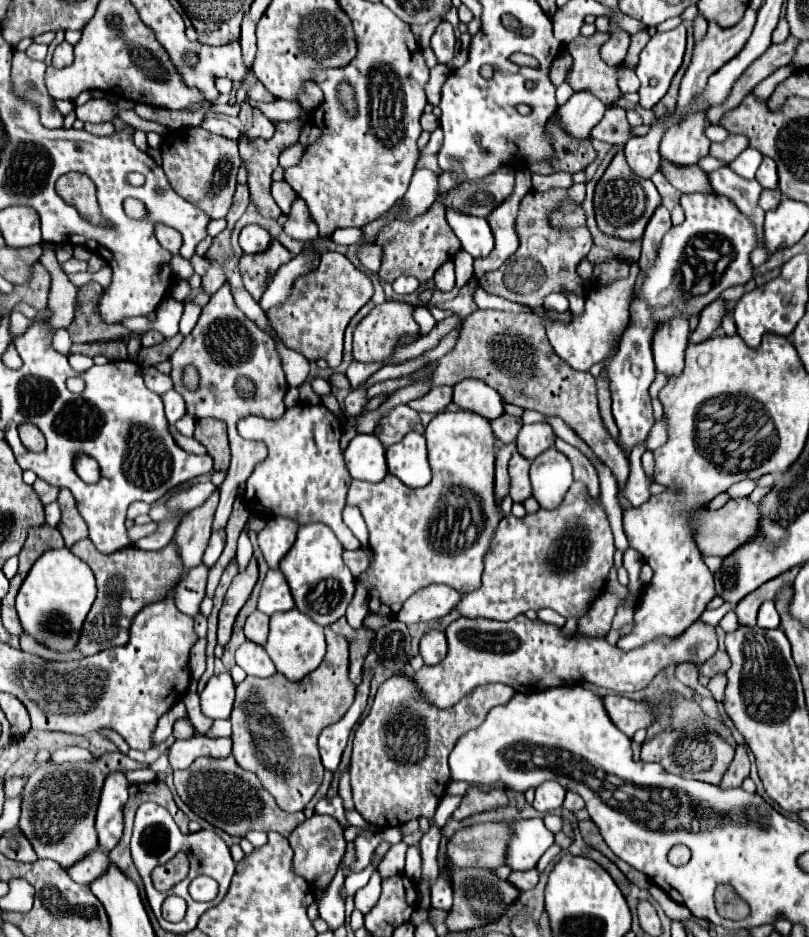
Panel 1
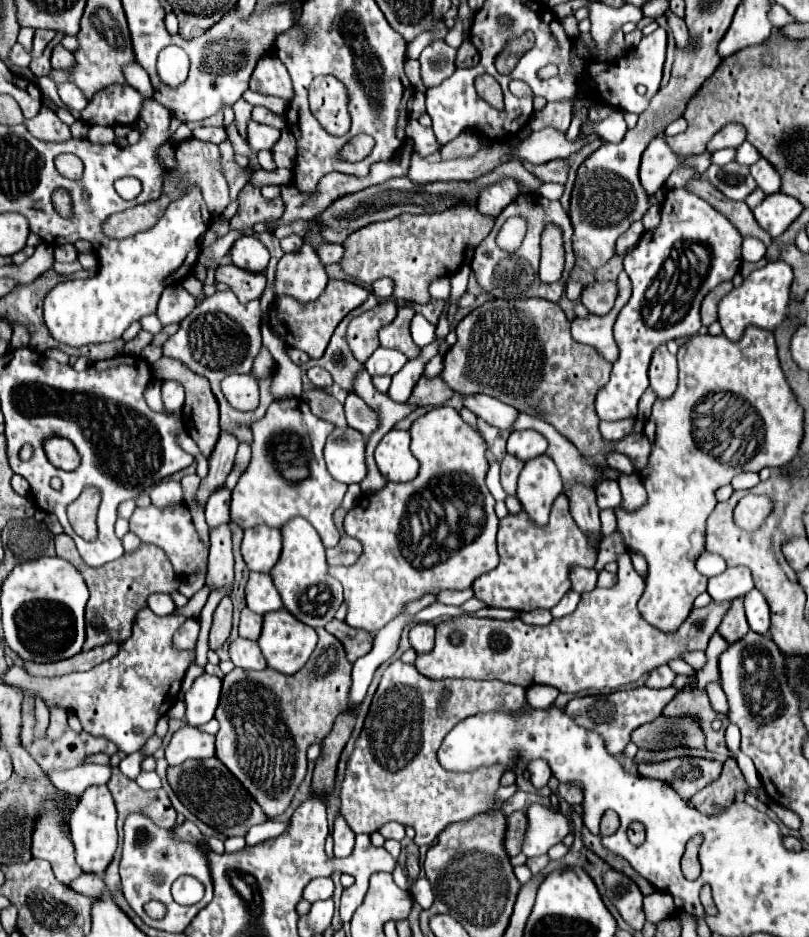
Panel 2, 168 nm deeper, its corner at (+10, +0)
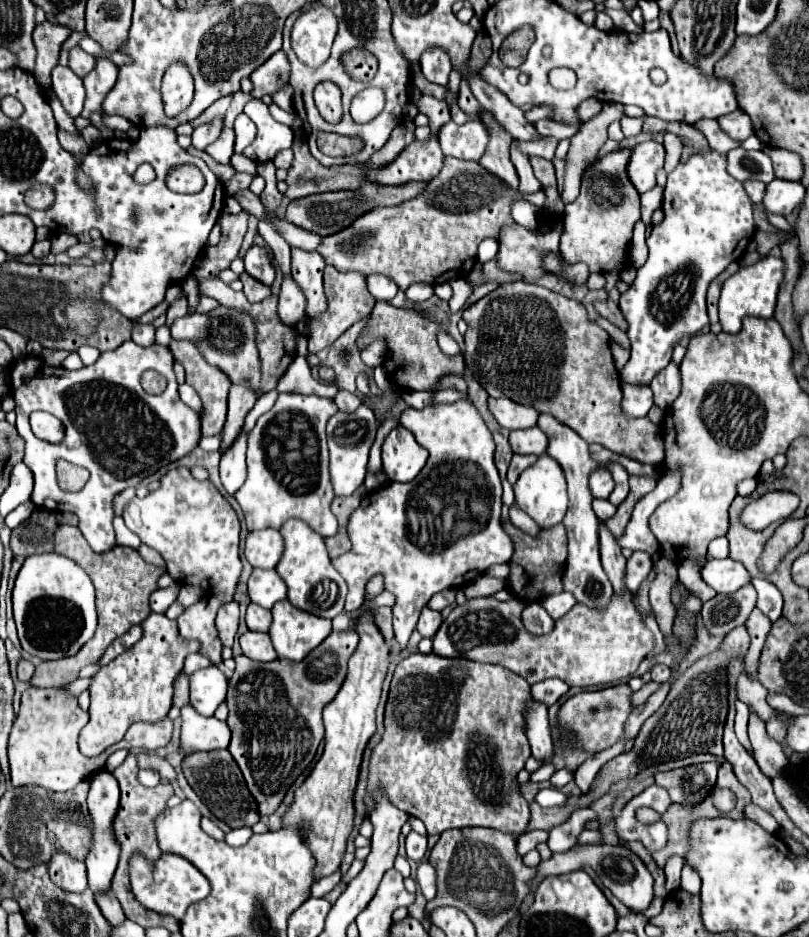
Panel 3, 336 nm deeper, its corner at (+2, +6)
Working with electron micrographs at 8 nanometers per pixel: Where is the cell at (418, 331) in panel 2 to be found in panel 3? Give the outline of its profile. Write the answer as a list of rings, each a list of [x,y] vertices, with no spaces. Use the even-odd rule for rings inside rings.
[[[439,333],[437,339],[439,339],[439,347],[441,347],[441,351],[443,351],[445,355],[449,355],[449,357],[459,355],[459,345],[455,343],[455,339],[453,339],[449,333]]]

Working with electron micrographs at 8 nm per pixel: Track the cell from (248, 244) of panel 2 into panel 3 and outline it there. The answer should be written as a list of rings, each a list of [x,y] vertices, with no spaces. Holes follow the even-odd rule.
[[[253,245],[247,253],[245,253],[245,271],[255,277],[257,281],[261,281],[263,285],[271,287],[275,281],[275,269],[273,269],[273,261],[267,255],[267,249]]]

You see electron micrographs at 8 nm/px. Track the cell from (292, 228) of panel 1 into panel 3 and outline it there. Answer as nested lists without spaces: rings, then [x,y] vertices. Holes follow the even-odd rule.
[[[295,247],[291,249],[291,273],[297,285],[301,285],[301,291],[305,291],[305,315],[309,319],[317,319],[325,313],[327,299],[323,293],[323,269],[325,261],[319,253],[309,253]]]

